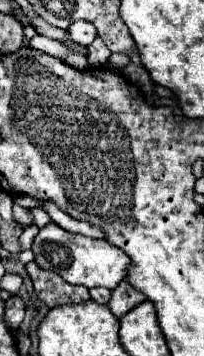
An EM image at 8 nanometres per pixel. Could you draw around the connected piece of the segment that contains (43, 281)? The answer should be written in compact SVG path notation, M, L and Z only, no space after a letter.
M35 261L26 264L26 270L34 282L34 290L38 294L38 300L50 308L60 306L60 304L54 304L56 300L60 300L60 302L68 300L70 304L80 304L80 302L90 300L90 294L84 286L70 286L54 272L42 270Z

